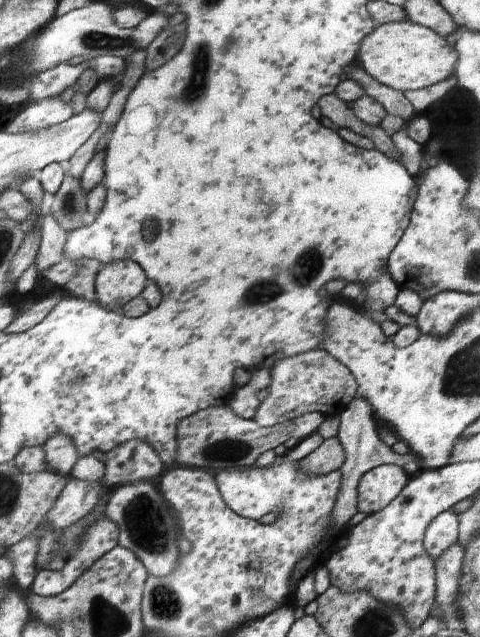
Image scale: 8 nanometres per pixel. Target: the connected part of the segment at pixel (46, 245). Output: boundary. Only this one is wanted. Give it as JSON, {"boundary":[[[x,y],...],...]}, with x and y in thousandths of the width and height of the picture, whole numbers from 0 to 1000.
{"boundary":[[[102,336],[90,341],[81,350],[85,359],[85,378],[81,378],[81,394],[73,408],[77,425],[88,433],[102,419],[110,419],[115,413],[131,410],[131,385],[140,381],[138,363],[110,344],[110,338]]]}

